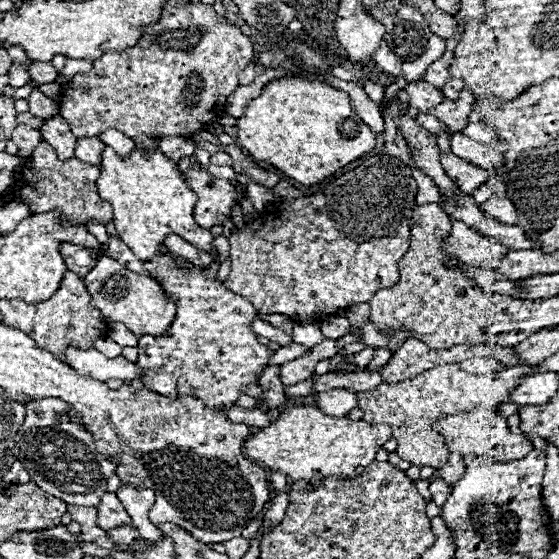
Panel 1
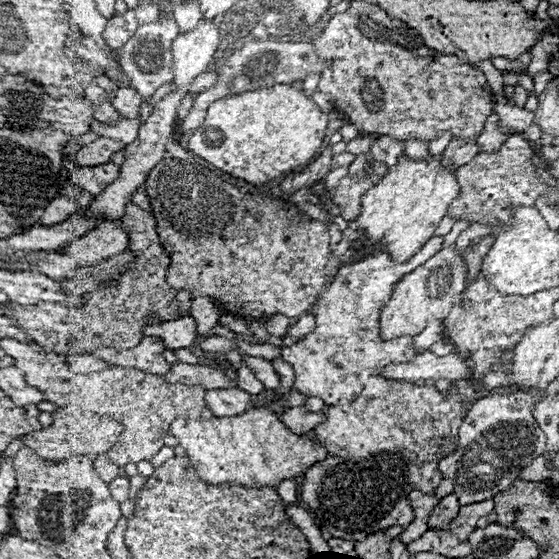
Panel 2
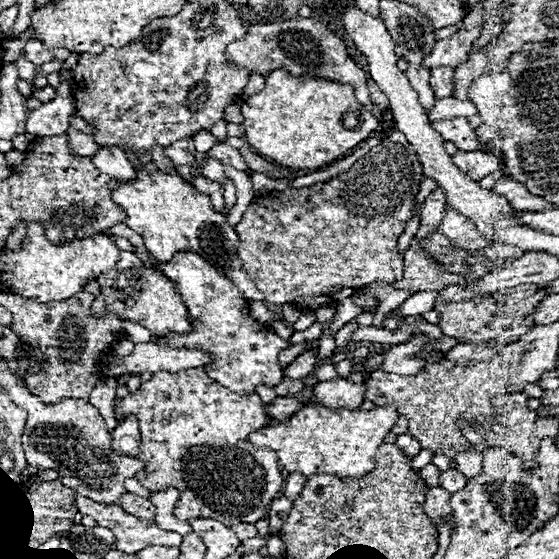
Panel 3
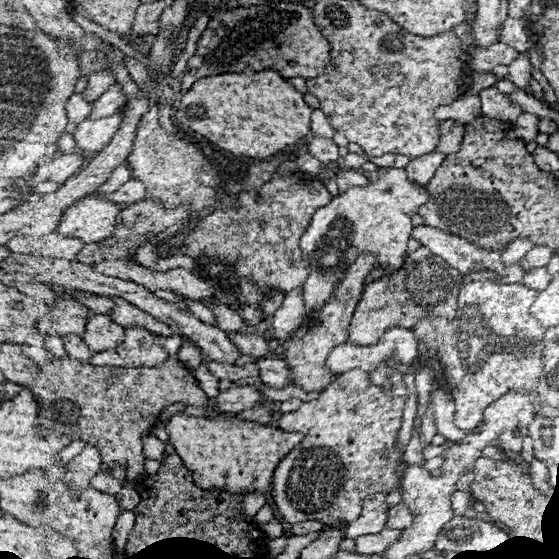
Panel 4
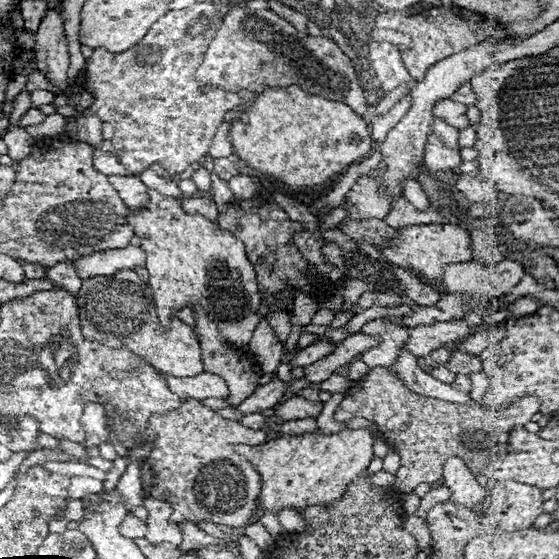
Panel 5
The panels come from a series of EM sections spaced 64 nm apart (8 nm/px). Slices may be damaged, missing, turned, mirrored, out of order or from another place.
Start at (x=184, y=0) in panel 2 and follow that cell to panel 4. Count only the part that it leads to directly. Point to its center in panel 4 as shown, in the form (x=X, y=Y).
(x=173, y=16)

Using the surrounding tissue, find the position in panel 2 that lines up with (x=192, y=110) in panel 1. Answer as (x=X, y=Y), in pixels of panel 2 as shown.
(x=372, y=107)

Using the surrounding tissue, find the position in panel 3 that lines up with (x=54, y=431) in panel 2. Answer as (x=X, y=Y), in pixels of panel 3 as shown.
(x=520, y=417)

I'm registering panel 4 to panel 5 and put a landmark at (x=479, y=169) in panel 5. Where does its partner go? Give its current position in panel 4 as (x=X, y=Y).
(x=56, y=150)

